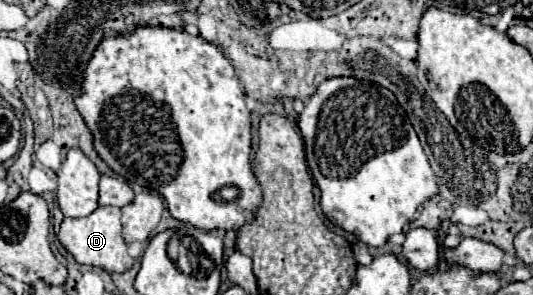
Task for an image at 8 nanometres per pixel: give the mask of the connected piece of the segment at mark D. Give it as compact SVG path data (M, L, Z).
M100 206L84 218L64 218L60 224L58 240L74 256L78 264L98 266L106 272L126 272L132 266L132 258L122 238L120 210L114 206Z

